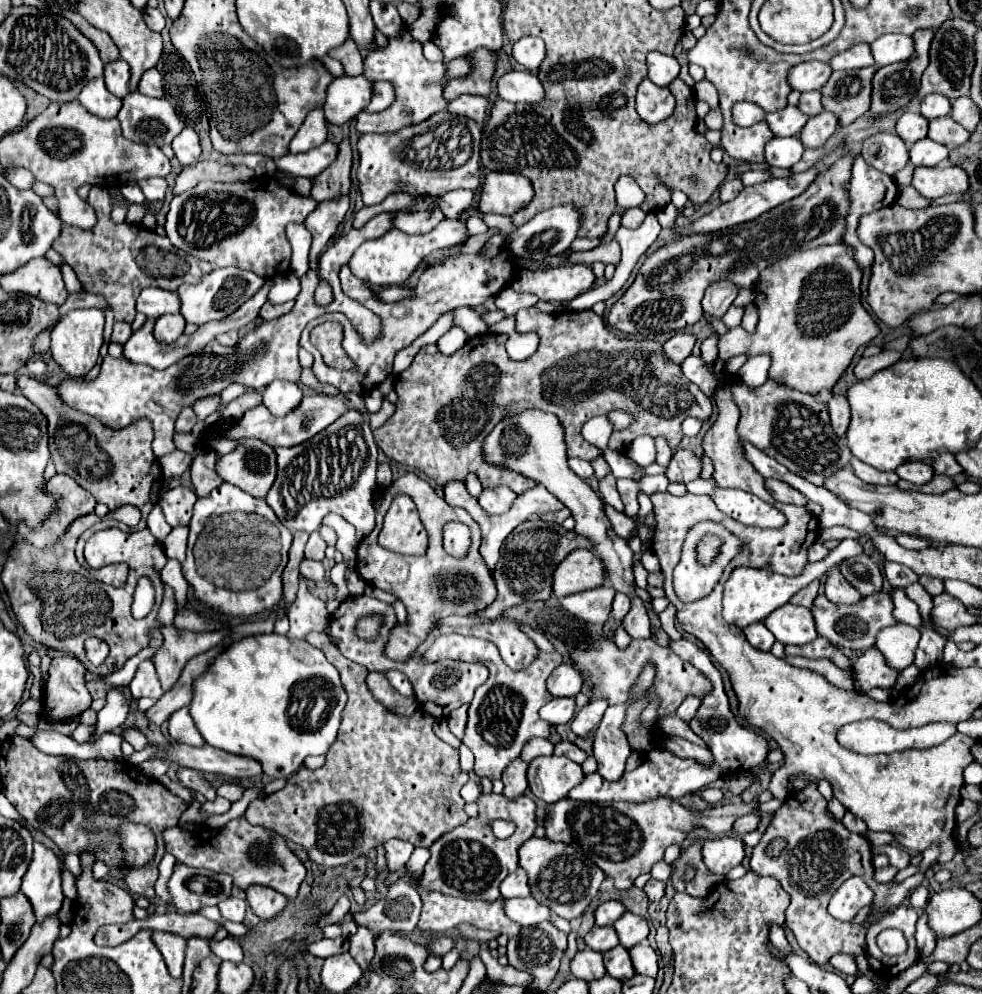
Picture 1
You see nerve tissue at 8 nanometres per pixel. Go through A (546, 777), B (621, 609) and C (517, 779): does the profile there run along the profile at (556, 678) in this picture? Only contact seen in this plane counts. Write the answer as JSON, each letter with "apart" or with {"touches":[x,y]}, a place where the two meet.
{"A":"apart","B":"apart","C":"apart"}

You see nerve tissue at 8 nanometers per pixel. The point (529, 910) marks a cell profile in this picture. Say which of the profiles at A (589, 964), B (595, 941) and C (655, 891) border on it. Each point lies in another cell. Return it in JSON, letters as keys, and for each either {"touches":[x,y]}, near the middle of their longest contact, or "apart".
{"A":"apart","B":"apart","C":"apart"}

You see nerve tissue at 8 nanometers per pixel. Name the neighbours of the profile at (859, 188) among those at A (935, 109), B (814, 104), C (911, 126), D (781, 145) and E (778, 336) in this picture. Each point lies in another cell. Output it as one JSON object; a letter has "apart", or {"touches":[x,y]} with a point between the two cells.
{"A":"apart","B":"apart","C":"apart","D":"apart","E":{"touches":[852,253]}}

